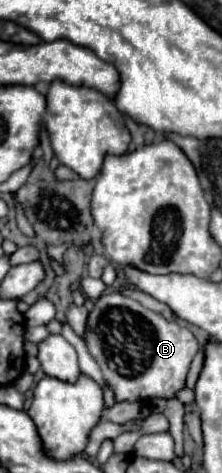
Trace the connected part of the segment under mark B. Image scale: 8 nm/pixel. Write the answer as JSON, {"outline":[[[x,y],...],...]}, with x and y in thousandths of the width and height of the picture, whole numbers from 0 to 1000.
{"outline":[[[536,617],[464,622],[428,634],[374,719],[446,770],[473,812],[509,820],[518,850],[671,854],[698,841],[788,841],[788,833],[833,820],[860,761],[905,740],[905,727],[851,693],[743,677]]]}

